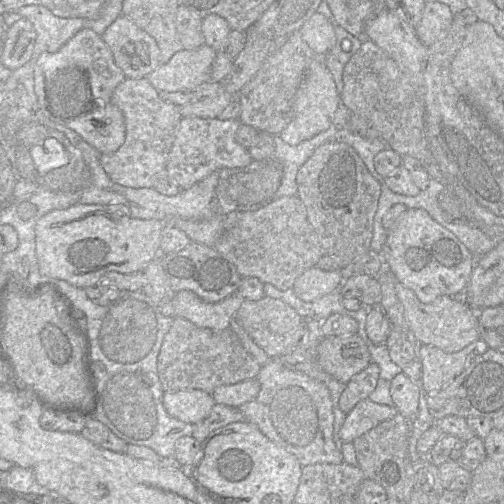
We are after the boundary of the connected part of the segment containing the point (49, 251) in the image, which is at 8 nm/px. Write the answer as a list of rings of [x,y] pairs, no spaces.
[[[77,204],[43,215],[35,225],[38,269],[50,279],[86,288],[110,271],[130,274],[142,271],[160,254],[165,221],[118,217],[98,204]]]

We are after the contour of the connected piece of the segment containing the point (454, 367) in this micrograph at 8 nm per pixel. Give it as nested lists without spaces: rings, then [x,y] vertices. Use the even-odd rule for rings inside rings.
[[[480,339],[454,353],[446,353],[434,346],[421,345],[418,349],[421,388],[427,395],[436,394],[461,374],[476,356],[488,349],[488,345]]]

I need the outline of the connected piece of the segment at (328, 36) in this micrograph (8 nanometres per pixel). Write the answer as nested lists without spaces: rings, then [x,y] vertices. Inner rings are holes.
[[[314,13],[301,26],[299,32],[316,55],[326,54],[335,46],[334,24],[321,13]]]

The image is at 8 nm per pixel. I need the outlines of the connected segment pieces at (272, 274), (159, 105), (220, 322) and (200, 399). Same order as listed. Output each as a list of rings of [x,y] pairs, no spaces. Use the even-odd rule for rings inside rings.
[[[297,194],[280,197],[255,210],[241,211],[238,221],[219,237],[214,248],[233,263],[241,277],[256,277],[280,290],[292,288],[298,276],[316,266],[322,256],[318,236]]]
[[[148,78],[125,79],[115,88],[111,101],[124,115],[126,137],[117,151],[102,154],[100,163],[109,178],[117,184],[131,188],[151,188],[158,179],[158,173],[166,168],[182,118],[180,109],[162,100]]]
[[[182,290],[175,292],[171,304],[176,317],[184,318],[199,328],[224,331],[229,329],[230,321],[243,301],[238,291],[219,302],[206,303],[194,292]]]
[[[190,389],[164,392],[163,405],[170,416],[185,423],[198,423],[208,417],[215,401],[207,392]]]

